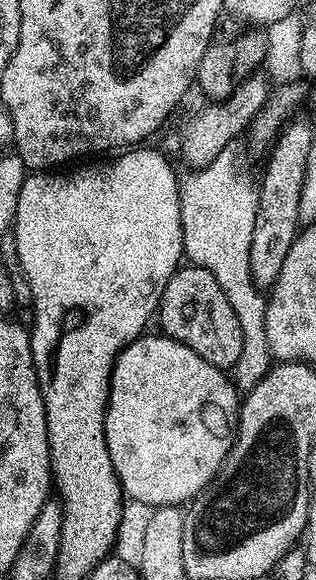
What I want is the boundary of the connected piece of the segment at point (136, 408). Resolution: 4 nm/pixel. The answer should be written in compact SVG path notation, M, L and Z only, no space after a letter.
M141 335L135 341L129 342L120 354L116 356L116 365L112 369L112 380L108 387L108 409L104 412L104 430L106 431L106 447L110 451L110 463L114 463L116 477L120 481L120 488L129 498L141 501L147 507L159 507L162 505L183 506L191 502L196 494L202 492L212 481L212 476L220 470L220 464L226 459L226 455L232 446L234 436L234 422L240 416L241 398L238 396L238 390L230 380L229 374L217 365L206 363L190 347L178 343L172 337L157 335L157 337L148 337Z

